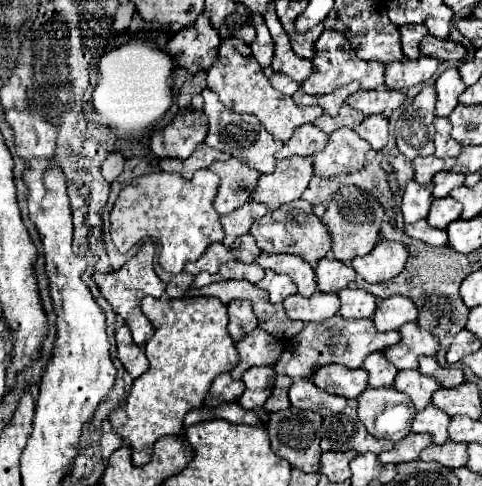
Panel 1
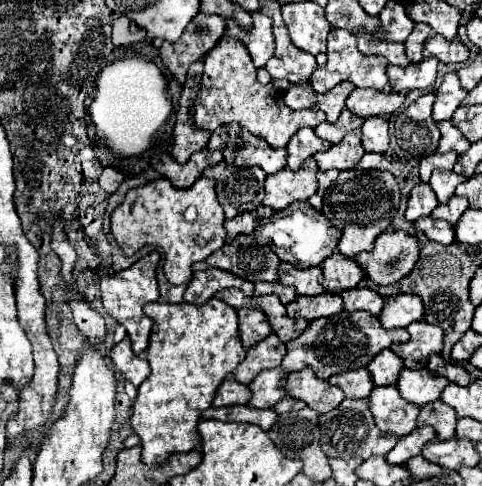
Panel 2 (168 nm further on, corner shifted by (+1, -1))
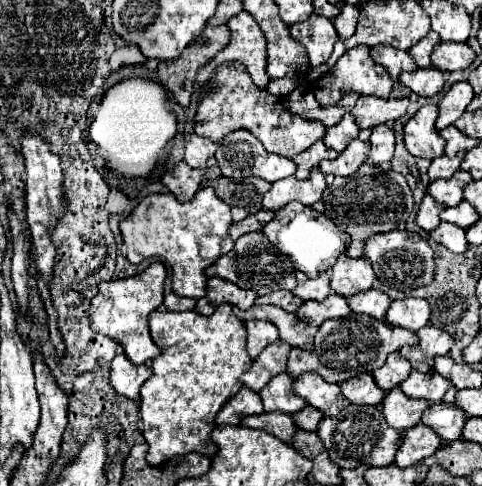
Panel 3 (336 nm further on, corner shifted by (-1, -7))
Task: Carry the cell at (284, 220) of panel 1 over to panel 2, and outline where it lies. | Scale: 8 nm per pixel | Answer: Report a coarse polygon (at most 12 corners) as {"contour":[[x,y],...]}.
{"contour":[[308,201],[254,229],[298,269],[330,257],[342,233]]}

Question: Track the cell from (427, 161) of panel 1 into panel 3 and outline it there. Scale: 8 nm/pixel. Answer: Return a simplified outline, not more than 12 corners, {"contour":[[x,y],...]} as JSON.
{"contour":[[464,153],[436,157],[430,163],[428,179],[450,177],[458,171]]}

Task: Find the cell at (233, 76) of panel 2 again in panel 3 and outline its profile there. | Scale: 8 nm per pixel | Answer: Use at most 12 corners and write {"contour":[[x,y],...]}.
{"contour":[[240,63],[216,67],[194,133],[220,141],[246,129],[294,157],[324,137],[258,89]]}

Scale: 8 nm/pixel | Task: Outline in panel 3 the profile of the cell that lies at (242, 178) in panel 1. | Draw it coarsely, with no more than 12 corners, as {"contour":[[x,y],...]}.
{"contour":[[258,177],[208,181],[242,221],[262,209],[270,183]]}

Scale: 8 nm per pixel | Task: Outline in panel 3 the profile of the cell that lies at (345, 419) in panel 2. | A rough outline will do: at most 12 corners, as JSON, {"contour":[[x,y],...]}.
{"contour":[[378,407],[322,417],[318,435],[342,469],[394,463],[400,431]]}

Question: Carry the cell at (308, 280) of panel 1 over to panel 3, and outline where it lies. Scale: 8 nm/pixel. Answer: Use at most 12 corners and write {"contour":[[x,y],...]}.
{"contour":[[296,271],[300,299],[324,301],[330,295],[330,277],[320,273],[310,279]]}

